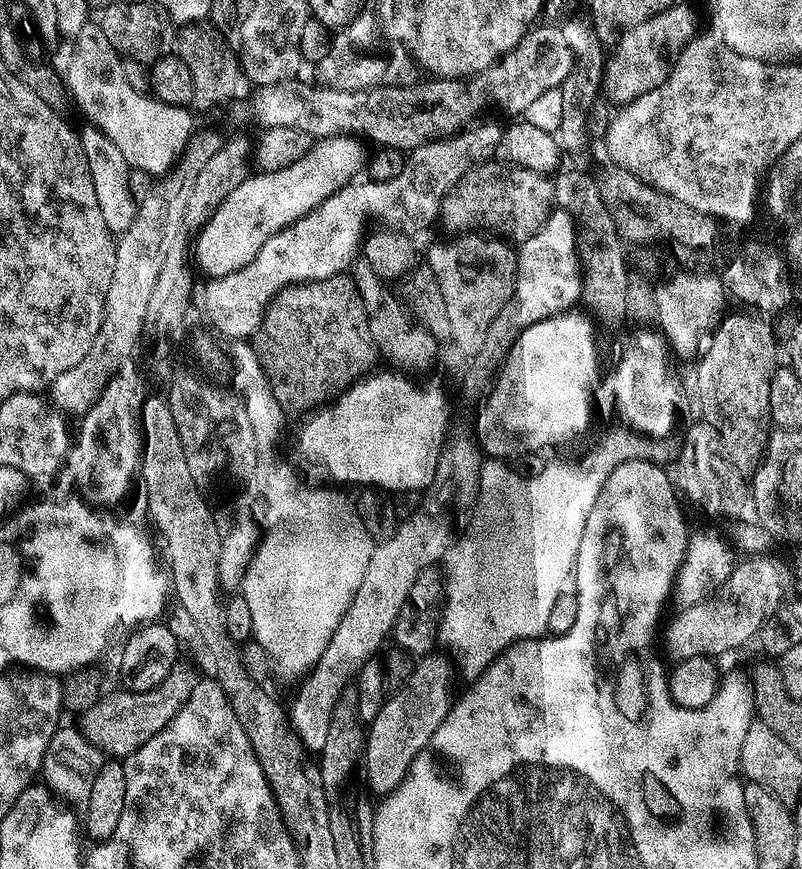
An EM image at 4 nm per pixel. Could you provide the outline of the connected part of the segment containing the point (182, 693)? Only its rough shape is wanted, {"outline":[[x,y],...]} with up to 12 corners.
{"outline":[[177,666],[154,690],[108,693],[78,727],[112,758],[164,729],[200,679]]}

